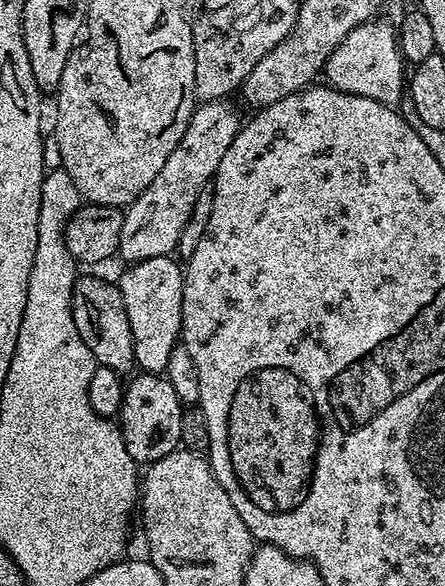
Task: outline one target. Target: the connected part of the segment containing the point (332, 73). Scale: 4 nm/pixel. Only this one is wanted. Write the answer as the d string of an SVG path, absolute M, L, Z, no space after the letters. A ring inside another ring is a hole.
M384 17L370 19L367 23L358 25L344 38L342 45L338 45L338 49L334 49L334 53L330 53L322 75L323 78L328 78L325 79L327 86L336 87L339 91L370 97L389 105L399 104L406 95L406 62L403 55L400 54L397 28Z

